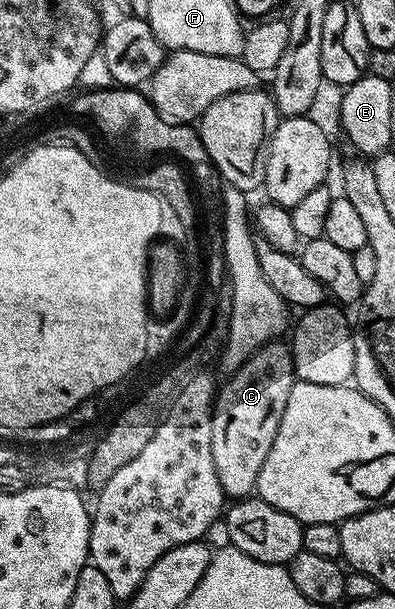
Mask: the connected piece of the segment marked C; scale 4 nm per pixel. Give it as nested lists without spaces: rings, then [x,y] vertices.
[[[284,341],[267,343],[225,379],[228,380],[225,381],[224,387],[222,383],[219,388],[212,409],[210,449],[214,453],[214,469],[218,473],[218,481],[225,496],[229,500],[239,501],[249,498],[256,490],[258,473],[262,473],[262,465],[270,454],[270,445],[274,445],[274,437],[278,437],[278,425],[282,425],[282,413],[286,413],[286,401],[290,397],[290,389],[298,381],[296,366],[292,363],[291,346]]]

